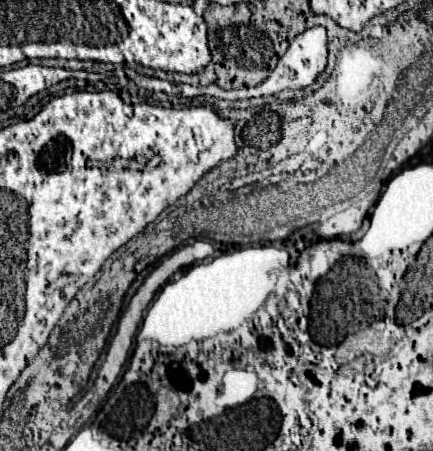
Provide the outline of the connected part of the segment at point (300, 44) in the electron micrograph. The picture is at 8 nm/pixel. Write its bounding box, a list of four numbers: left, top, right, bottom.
[133,26,327,100]

